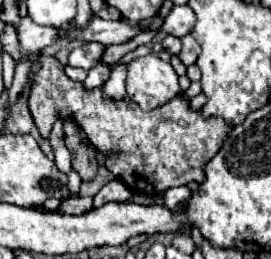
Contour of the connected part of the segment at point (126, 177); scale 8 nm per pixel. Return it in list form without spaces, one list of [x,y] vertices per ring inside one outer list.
[[[47,58],[33,74],[27,104],[43,138],[49,138],[57,120],[73,116],[87,134],[87,140],[105,154],[105,168],[135,192],[139,180],[141,192],[149,196],[161,196],[169,188],[187,186],[189,182],[201,184],[201,180],[205,180],[205,164],[219,152],[231,130],[227,120],[201,116],[199,110],[189,106],[189,98],[183,94],[177,94],[173,100],[153,110],[141,110],[127,98],[107,98],[103,86],[85,88],[83,82],[69,80],[57,58]]]

